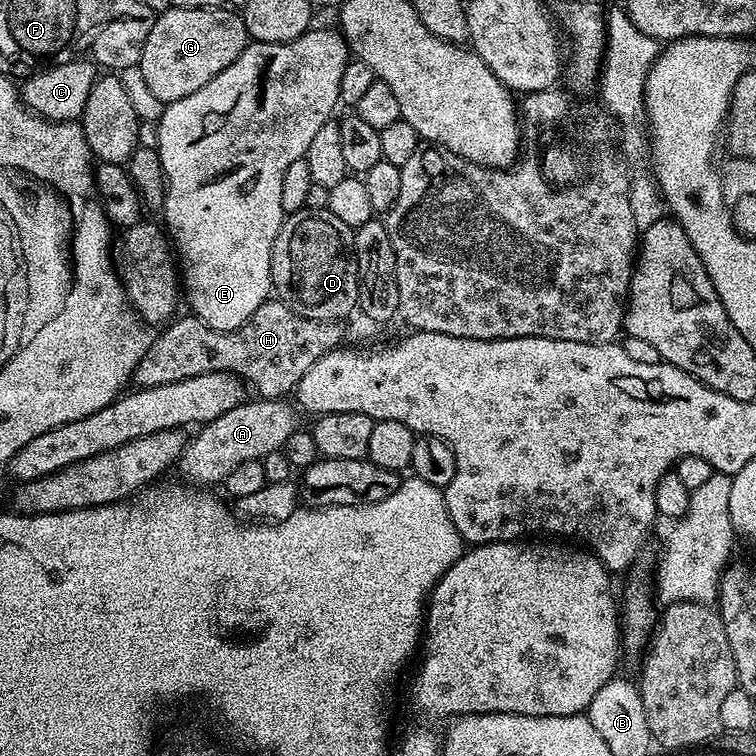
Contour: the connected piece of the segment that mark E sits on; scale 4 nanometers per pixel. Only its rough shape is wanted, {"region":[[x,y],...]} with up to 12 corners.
{"region":[[339,31],[249,43],[167,105],[191,315],[273,291],[282,174],[340,104]]}

